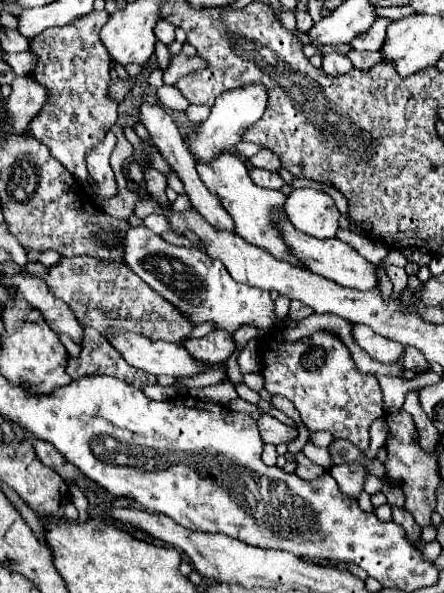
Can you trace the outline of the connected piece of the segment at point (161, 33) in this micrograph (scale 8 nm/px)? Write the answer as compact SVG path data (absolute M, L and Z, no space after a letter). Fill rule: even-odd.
M160 20L160 22L156 24L154 34L156 34L156 38L158 38L160 42L164 42L166 46L174 42L174 26L172 26L170 22L166 22L166 20Z

